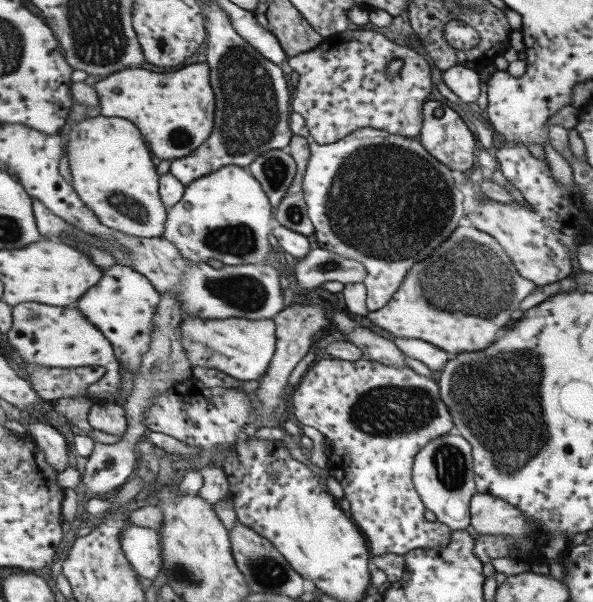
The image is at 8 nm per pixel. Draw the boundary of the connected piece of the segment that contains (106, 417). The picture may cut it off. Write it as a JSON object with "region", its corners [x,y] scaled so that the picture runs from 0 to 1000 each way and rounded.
{"region":[[[162,668],[152,679],[148,699],[152,699],[157,713],[196,721],[204,726],[204,731],[216,713],[211,681],[207,676],[196,673],[194,668]]]}

